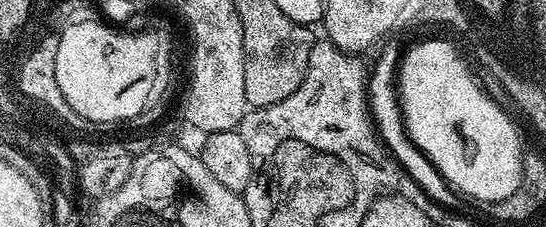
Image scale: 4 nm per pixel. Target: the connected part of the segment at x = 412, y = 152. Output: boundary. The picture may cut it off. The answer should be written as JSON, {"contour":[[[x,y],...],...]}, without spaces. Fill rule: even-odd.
{"contour":[[[394,33],[385,38],[381,44],[381,51],[372,69],[370,69],[368,83],[369,112],[372,114],[373,125],[376,127],[377,136],[384,147],[392,154],[393,160],[408,176],[441,208],[457,208],[460,200],[459,194],[448,185],[440,172],[413,142],[404,125],[404,114],[401,111],[399,92],[396,86],[398,79],[399,63],[402,59],[406,39],[401,33]]]}

